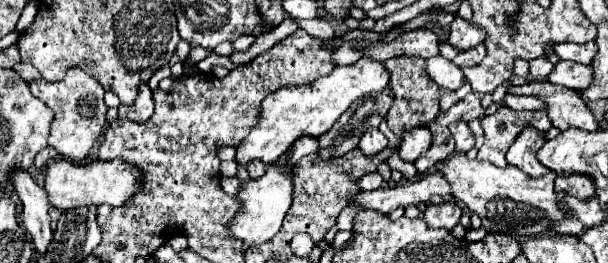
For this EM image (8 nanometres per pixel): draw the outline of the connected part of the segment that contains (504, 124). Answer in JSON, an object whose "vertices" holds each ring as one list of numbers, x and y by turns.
{"vertices":[[502,106,496,114,490,114,480,120,486,140,484,146,478,150,478,160,490,160,496,166,504,168,506,152,516,140,516,134,522,132,526,126,534,126,538,130,548,130,552,126,546,112,516,112,508,106]]}

